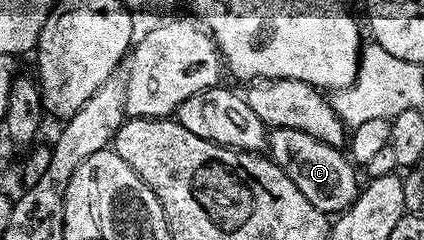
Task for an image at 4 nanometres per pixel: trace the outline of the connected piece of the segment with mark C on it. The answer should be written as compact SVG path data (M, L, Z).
M271 129L266 152L270 159L284 171L286 178L290 178L290 182L294 182L294 186L298 186L298 190L306 194L310 206L314 206L320 212L342 213L360 195L362 180L356 177L357 169L353 161L341 149L326 146L326 142L318 142L318 138L310 138L310 134L302 134L302 130Z

